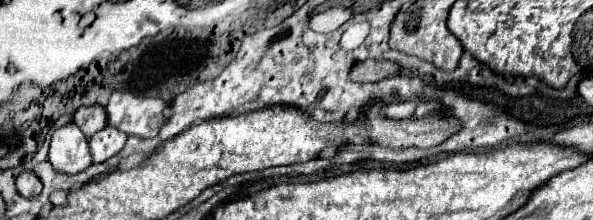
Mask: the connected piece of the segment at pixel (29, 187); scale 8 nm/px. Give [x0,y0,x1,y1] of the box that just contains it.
[17,171,41,199]

